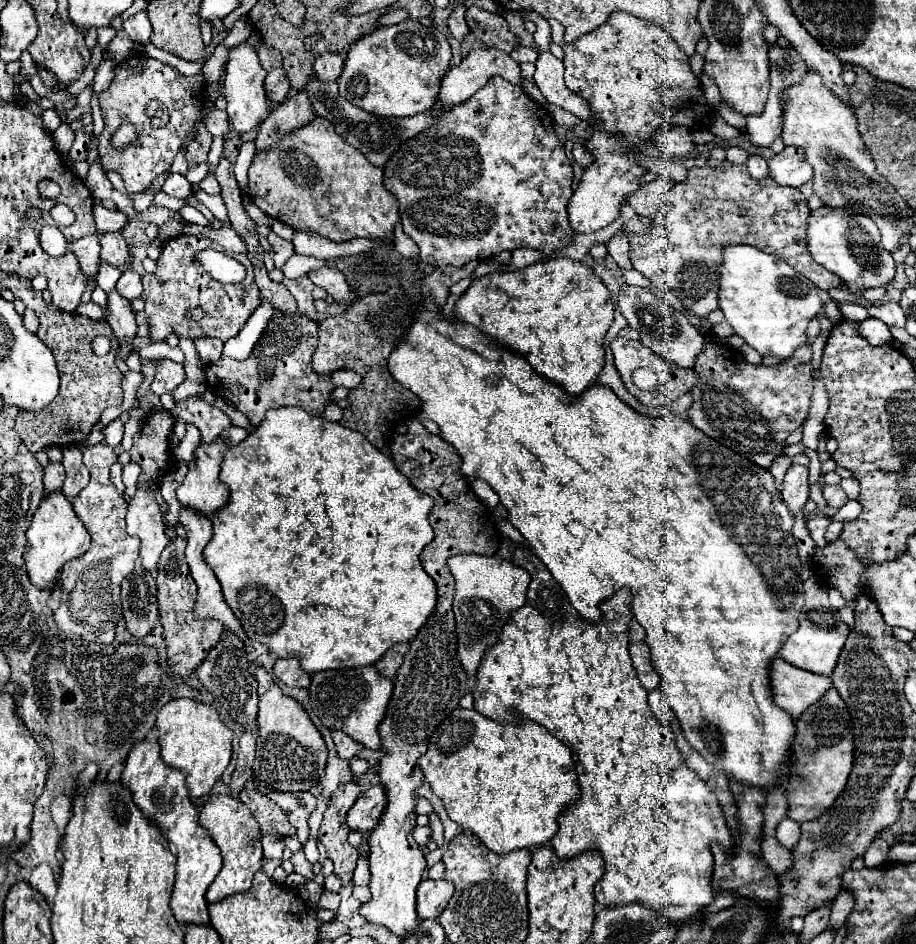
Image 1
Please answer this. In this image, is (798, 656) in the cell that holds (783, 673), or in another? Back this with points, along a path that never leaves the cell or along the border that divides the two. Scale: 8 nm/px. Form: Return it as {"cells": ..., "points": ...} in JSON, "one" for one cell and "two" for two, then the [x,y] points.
{"cells":"two","points":[[779,655],[780,658],[783,658],[788,664],[792,664],[796,668],[813,672],[815,675],[831,676]]}

